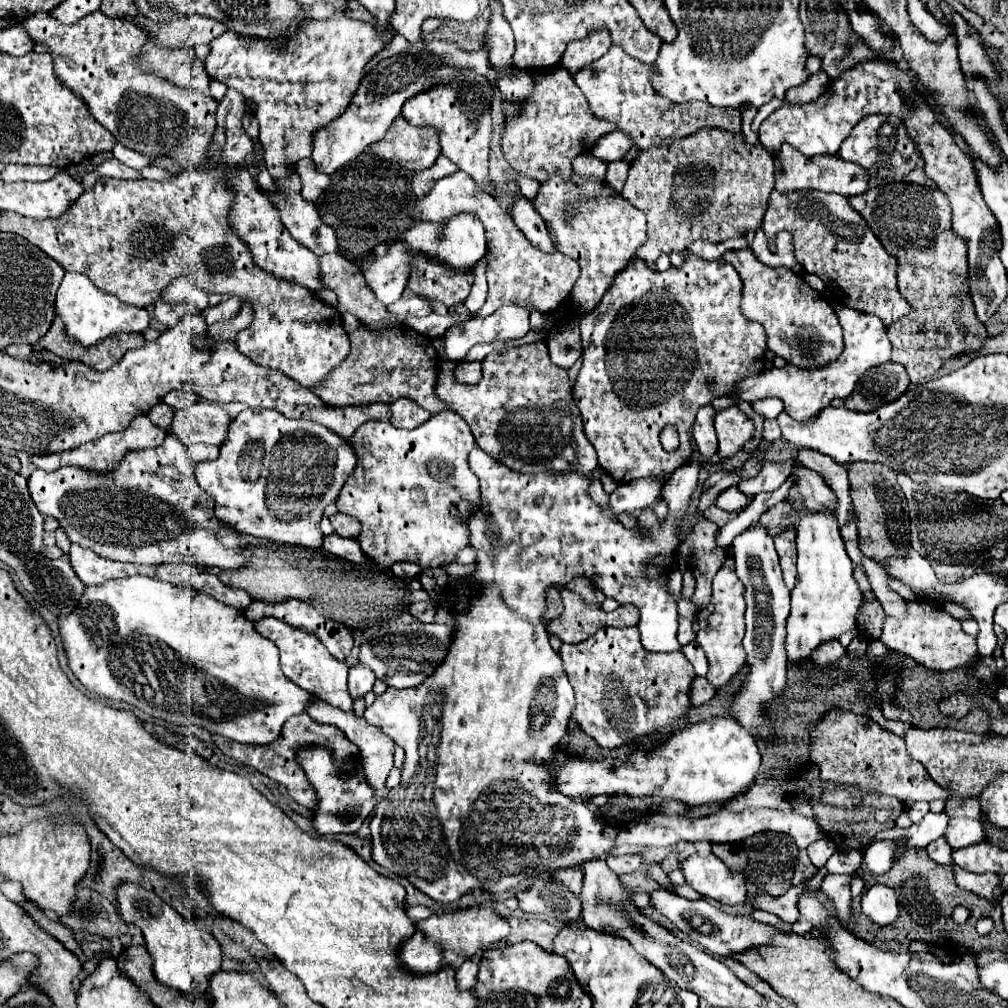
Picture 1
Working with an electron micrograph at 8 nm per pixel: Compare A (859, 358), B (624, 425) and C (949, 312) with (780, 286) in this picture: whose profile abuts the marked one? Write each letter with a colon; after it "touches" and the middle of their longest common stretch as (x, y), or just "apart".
A: touches (825, 363)
B: touches (741, 301)
C: apart

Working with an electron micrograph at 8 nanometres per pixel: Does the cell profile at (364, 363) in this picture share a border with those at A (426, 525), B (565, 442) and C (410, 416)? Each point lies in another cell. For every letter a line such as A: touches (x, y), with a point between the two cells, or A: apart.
A: touches (439, 411)
B: touches (436, 384)
C: touches (414, 401)

